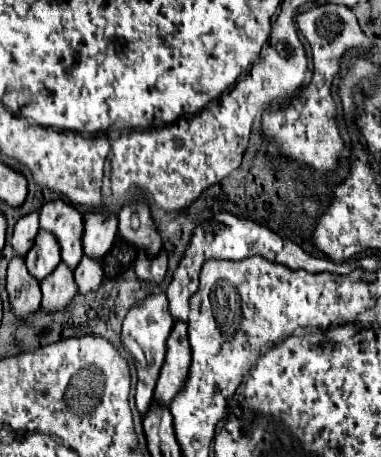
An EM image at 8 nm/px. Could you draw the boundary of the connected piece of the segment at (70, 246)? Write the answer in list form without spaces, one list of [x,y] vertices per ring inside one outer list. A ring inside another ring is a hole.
[[[53,200],[41,208],[41,228],[55,234],[61,246],[61,258],[75,268],[83,258],[83,216],[65,200]]]

